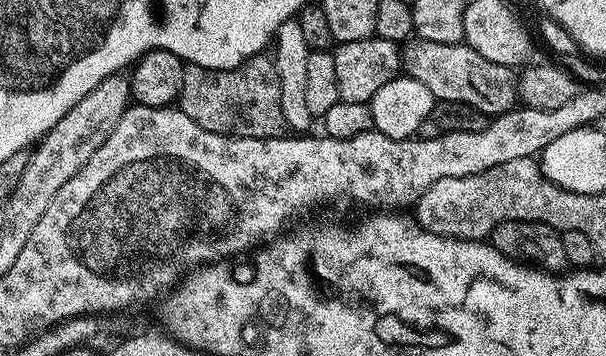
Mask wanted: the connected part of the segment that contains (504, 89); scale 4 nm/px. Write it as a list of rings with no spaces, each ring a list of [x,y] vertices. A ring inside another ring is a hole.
[[[422,39],[412,40],[402,50],[401,65],[406,76],[417,79],[417,83],[425,83],[425,87],[429,87],[436,102],[452,101],[468,105],[486,113],[491,119],[516,108],[521,97],[514,68],[493,63],[485,59],[485,55],[477,55],[477,51],[473,51],[473,47],[466,43],[454,45]]]

